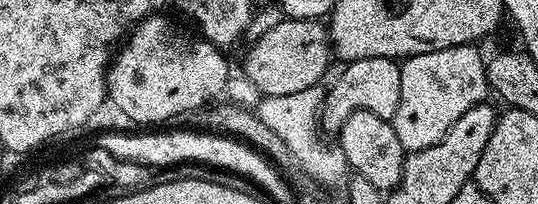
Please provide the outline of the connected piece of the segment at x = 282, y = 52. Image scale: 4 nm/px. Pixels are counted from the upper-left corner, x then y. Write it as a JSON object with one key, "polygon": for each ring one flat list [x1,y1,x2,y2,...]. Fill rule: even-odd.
{"polygon":[[281,18,281,23,268,27,256,39,256,44,248,51,244,59,244,75,257,87,261,96,301,92,319,84,328,71,328,66,334,63,332,40,328,37,327,26,315,19]]}

